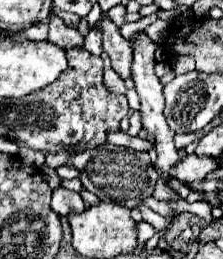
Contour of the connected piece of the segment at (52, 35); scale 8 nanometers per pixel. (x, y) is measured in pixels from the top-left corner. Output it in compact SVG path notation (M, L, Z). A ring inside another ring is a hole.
M51 18L49 22L49 38L51 44L57 44L61 50L83 48L83 36L77 30L69 30L59 18Z

